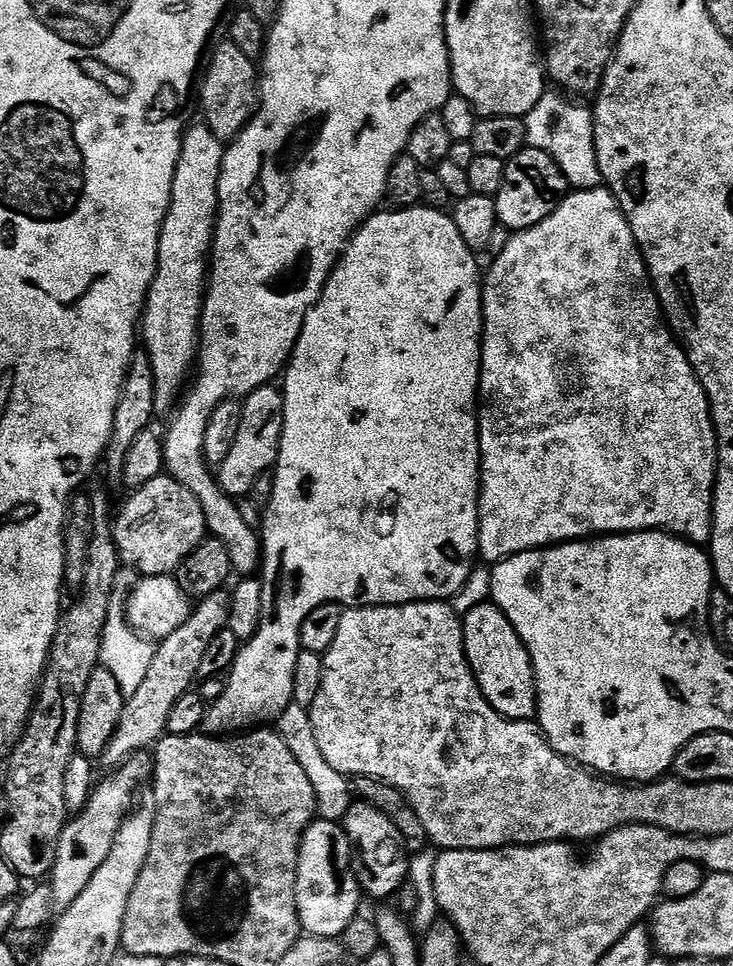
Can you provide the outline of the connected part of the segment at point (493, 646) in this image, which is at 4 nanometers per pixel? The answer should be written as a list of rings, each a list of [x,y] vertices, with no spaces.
[[[494,603],[474,606],[462,617],[464,653],[472,667],[474,678],[482,694],[507,720],[532,720],[536,716],[536,679],[530,654],[518,638],[518,630],[510,626],[510,618]]]

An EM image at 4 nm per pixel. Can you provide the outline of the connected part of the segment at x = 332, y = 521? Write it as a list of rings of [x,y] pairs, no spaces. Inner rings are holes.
[[[417,206],[414,208],[402,208],[391,210],[392,212],[377,211],[368,217],[356,230],[355,236],[348,241],[347,248],[344,249],[336,267],[329,276],[324,292],[318,298],[318,302],[306,314],[302,334],[296,343],[296,349],[292,352],[291,358],[282,373],[284,380],[284,400],[282,399],[282,427],[280,430],[280,454],[276,458],[274,465],[274,490],[270,502],[263,509],[264,528],[262,527],[262,571],[258,579],[262,586],[262,616],[260,625],[254,634],[241,647],[240,653],[232,663],[230,671],[226,676],[224,693],[222,698],[211,701],[210,707],[205,711],[203,731],[208,734],[240,734],[245,730],[255,729],[257,726],[268,726],[276,722],[288,704],[292,703],[294,694],[294,666],[298,663],[298,654],[302,650],[300,647],[300,631],[302,622],[306,622],[306,614],[323,604],[339,604],[341,606],[375,606],[377,604],[414,604],[417,600],[442,600],[451,601],[458,590],[462,590],[462,582],[470,578],[470,570],[474,567],[480,546],[480,421],[478,419],[478,393],[480,391],[480,349],[484,338],[484,290],[482,287],[482,268],[476,265],[477,253],[462,242],[462,234],[458,234],[458,226],[452,220],[447,211],[430,208],[427,206]]]

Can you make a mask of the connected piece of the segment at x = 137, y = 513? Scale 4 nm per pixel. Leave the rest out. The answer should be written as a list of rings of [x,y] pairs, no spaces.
[[[167,474],[153,475],[131,493],[114,516],[112,536],[123,567],[141,577],[167,576],[209,535],[202,506],[180,480]]]

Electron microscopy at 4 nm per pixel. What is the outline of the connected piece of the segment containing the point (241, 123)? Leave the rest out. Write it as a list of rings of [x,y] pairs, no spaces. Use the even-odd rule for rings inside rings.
[[[230,42],[217,43],[207,57],[206,71],[198,88],[198,104],[199,107],[200,104],[204,107],[203,123],[207,124],[208,129],[220,141],[231,142],[256,115],[259,103],[257,61],[246,58],[246,54],[242,54],[242,50],[238,50],[238,46]],[[207,68],[208,73],[206,73]],[[203,80],[204,85],[202,85]]]

